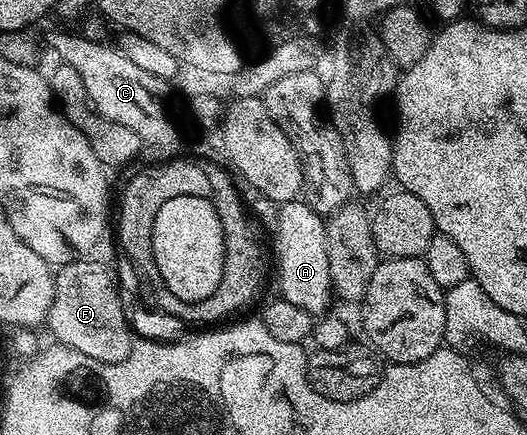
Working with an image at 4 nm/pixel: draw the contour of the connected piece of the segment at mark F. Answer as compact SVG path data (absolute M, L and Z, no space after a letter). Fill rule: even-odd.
M83 259L61 266L54 278L54 306L48 326L59 345L80 351L100 363L124 363L136 344L135 334L126 321L126 310L114 277L98 261Z

